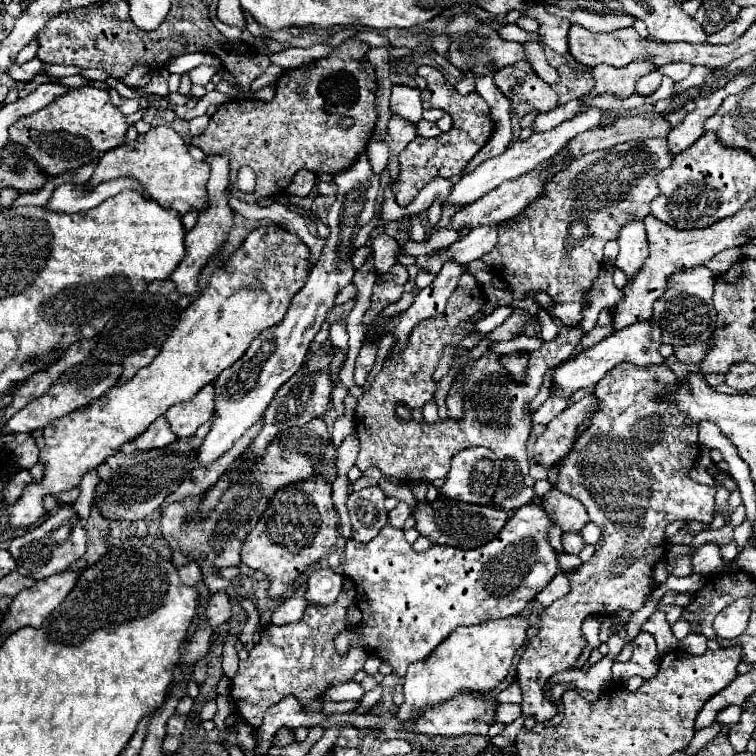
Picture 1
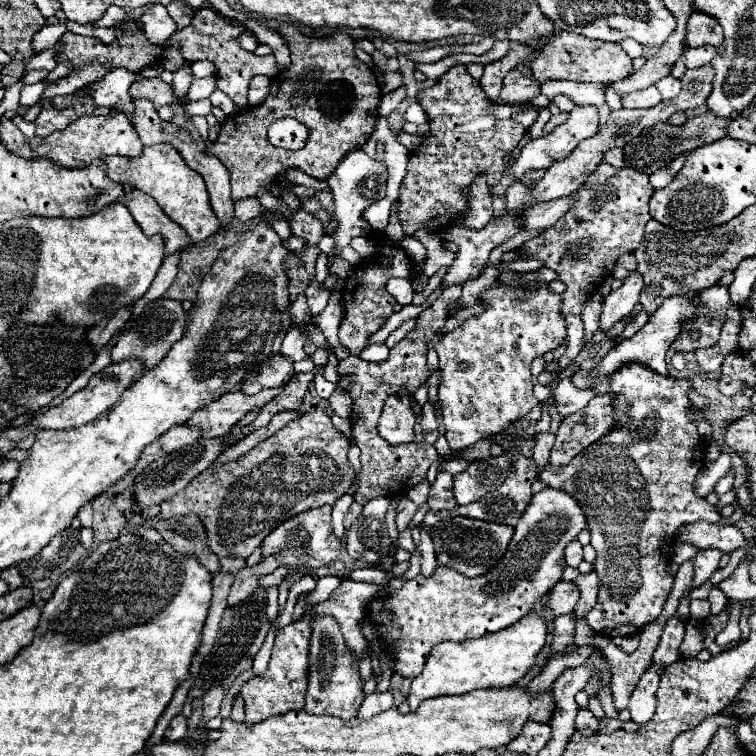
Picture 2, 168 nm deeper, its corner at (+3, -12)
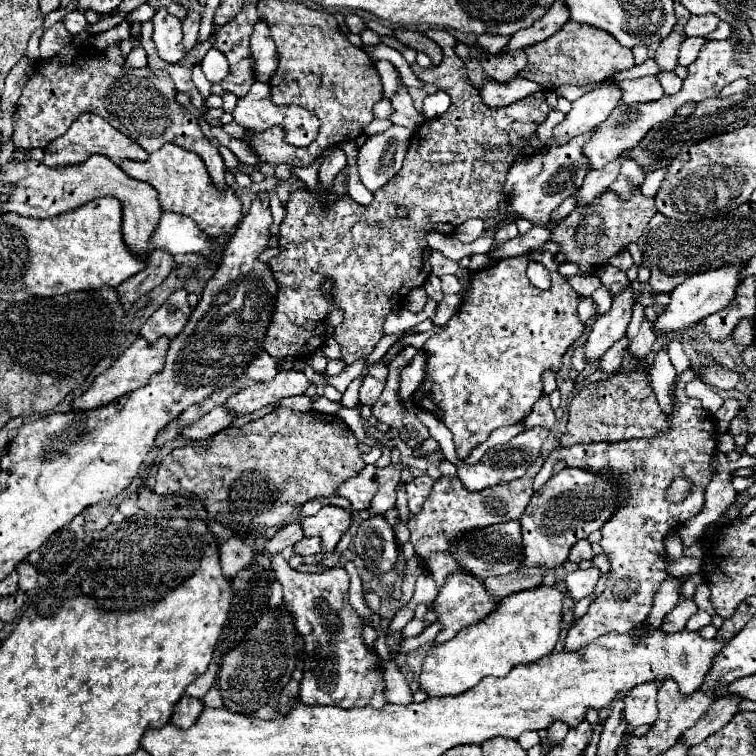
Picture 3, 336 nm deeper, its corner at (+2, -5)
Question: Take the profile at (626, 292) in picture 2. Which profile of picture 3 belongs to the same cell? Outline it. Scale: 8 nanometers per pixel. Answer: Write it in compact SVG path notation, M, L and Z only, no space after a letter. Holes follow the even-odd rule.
M625 289L619 295L613 295L613 305L607 313L603 313L595 325L591 327L591 333L585 341L585 361L599 361L603 353L619 341L629 325L633 307L633 289Z

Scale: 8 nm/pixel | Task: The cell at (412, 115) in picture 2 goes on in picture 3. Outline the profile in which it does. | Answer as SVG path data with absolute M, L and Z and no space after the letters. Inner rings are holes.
M437 91L435 95L429 95L425 99L425 107L423 107L423 113L427 119L433 119L433 117L439 117L441 113L445 113L451 105L451 99L447 93L443 91Z

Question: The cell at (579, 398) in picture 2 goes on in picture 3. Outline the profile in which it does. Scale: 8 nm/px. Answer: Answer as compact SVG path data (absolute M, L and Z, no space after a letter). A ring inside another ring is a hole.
M621 337L621 339L609 349L609 353L603 355L599 369L605 371L605 373L615 373L615 371L621 367L623 355L627 353L627 345L629 345L629 339L627 339L627 337Z

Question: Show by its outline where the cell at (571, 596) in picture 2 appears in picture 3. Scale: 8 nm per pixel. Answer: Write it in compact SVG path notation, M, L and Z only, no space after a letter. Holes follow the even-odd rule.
M589 567L585 571L575 571L575 573L567 573L565 575L565 583L569 587L569 593L575 601L591 595L595 591L595 585L597 585L597 579L601 577L599 569L595 567Z

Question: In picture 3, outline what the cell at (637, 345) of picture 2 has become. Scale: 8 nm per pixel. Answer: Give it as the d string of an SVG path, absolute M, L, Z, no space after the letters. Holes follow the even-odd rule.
M723 265L719 269L711 269L705 273L697 273L691 275L685 283L681 283L677 289L671 291L671 303L665 307L665 313L659 315L659 319L655 321L655 333L661 337L667 337L673 331L681 331L689 325L693 325L695 321L701 321L713 313L717 313L719 309L727 307L733 297L737 295L737 287L741 285L741 277L739 273L745 269L745 265Z

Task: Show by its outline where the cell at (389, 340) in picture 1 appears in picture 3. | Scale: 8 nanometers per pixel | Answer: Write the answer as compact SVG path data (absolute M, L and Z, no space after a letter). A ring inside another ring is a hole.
M423 287L419 289L413 289L405 301L405 307L411 311L411 313L421 313L423 307L427 305L427 293Z

